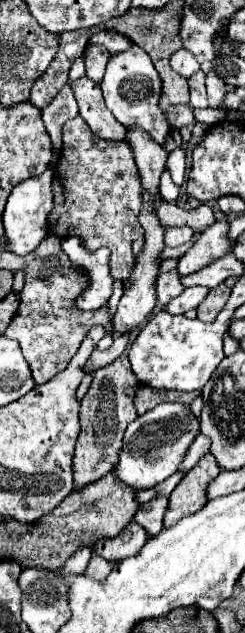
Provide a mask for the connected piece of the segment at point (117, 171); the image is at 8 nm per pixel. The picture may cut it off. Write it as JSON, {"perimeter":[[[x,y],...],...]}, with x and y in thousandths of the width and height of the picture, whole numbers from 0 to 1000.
{"perimeter":[[[318,182],[310,188],[294,188],[294,191],[278,191],[278,194],[261,197],[261,207],[253,207],[253,210],[261,210],[261,216],[253,216],[253,223],[261,223],[261,229],[253,229],[253,248],[245,248],[245,254],[237,254],[237,261],[229,261],[220,286],[212,286],[220,327],[212,327],[212,333],[196,336],[196,355],[188,355],[188,362],[196,362],[196,368],[212,368],[212,371],[229,371],[229,374],[245,374],[245,378],[261,378],[261,374],[327,374],[343,393],[367,397],[367,400],[392,397],[392,393],[408,393],[408,390],[441,390],[441,393],[457,397],[457,403],[449,403],[449,431],[457,431],[457,441],[465,441],[465,444],[514,444],[514,441],[539,434],[539,428],[547,428],[539,384],[547,384],[555,378],[580,378],[580,374],[588,374],[588,362],[580,362],[580,355],[571,355],[571,349],[563,349],[571,327],[580,327],[580,289],[571,289],[563,264],[555,264],[555,258],[547,258],[547,251],[539,251],[539,235],[531,235],[506,223],[416,223],[408,216],[376,213],[367,201],[343,194],[343,188],[335,188],[327,182]]]}

